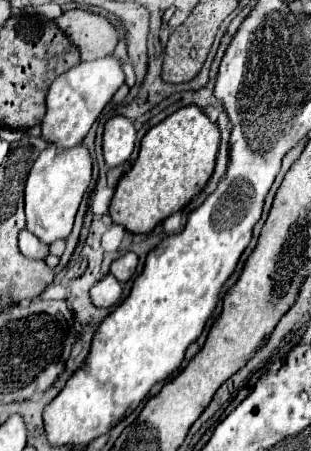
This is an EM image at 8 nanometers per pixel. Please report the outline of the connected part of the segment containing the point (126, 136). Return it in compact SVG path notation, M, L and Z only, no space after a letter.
M116 115L106 121L104 125L104 159L108 167L116 167L130 159L134 151L136 129L130 119L124 115Z

